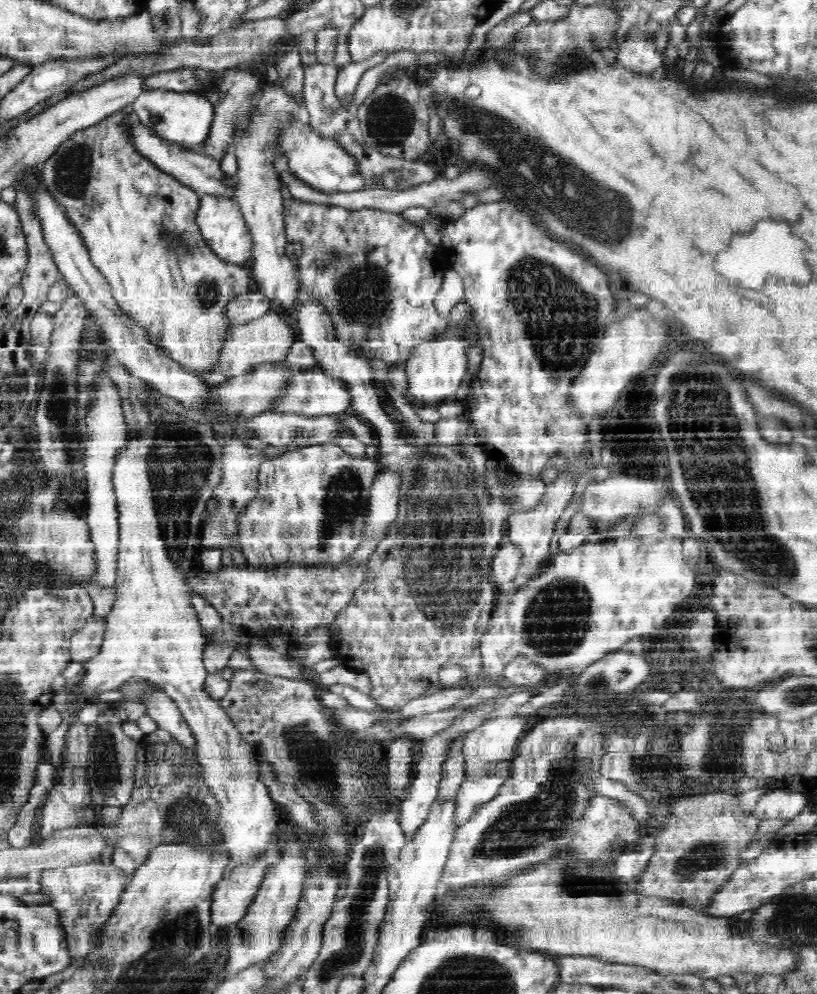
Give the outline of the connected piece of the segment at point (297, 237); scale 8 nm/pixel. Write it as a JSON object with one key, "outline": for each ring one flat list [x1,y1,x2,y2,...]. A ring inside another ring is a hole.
{"outline":[[296,198,282,200,281,222,287,241,300,244,296,262,301,292,325,312,340,344,356,349,362,357,384,360,388,366,400,365,416,346,438,339,450,327,449,319,441,317,436,308,436,296,444,280,444,268,436,261,440,250,428,240,422,226,413,225,398,212,368,206,352,210]]}

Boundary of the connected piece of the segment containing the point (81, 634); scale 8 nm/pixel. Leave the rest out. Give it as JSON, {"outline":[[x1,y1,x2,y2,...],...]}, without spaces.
{"outline":[[92,614,84,620,82,628,74,629,70,634,70,654,72,661,85,662,99,654,102,647,106,629,107,616]]}

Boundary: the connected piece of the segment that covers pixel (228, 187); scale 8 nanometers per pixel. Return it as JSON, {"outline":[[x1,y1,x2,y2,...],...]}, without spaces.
{"outline":[[134,124,133,136,135,136,135,146,144,155,148,155,160,169,172,173,182,184,200,190,200,192,204,192,206,195,234,198,237,174,224,171,224,165,222,165,220,157,212,157,212,155,205,154,204,151,198,152,180,149,178,146,160,139,145,127,138,127,138,125]]}

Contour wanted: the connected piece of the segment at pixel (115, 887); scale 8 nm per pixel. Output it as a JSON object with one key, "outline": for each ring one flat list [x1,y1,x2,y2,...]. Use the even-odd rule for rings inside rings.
{"outline":[[99,856,70,866,43,868,39,873,39,893,46,898,46,904,57,912,63,939,67,941,66,950,72,961,80,960,93,947,97,928,120,904,131,874,116,866,113,860,108,864,102,862]]}

